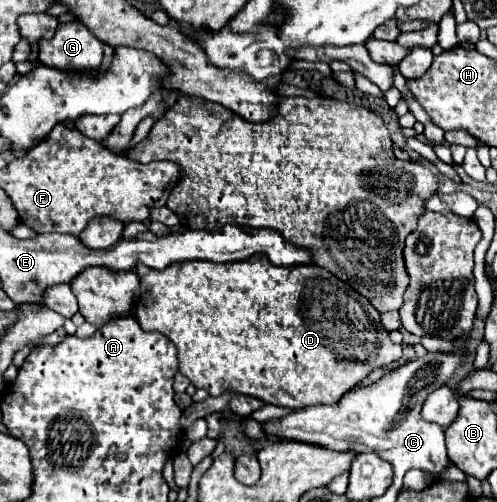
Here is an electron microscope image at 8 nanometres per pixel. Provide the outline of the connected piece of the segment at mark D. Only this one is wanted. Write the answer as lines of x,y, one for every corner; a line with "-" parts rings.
253,255
249,259
237,261
237,263
213,263
213,261
179,261
163,271
149,269
141,263
137,263
135,273
141,281
141,297
135,307
137,323
143,331
159,331
171,339
171,343
177,347
177,359
179,359
179,373
185,375
197,389
209,391
209,395
221,395
227,389
233,389
243,395
257,397
265,403
283,405
283,407
309,407
319,403
337,403
343,393
353,389
357,383
361,383
373,369
383,367
387,363
399,361
401,357
401,345
391,343
387,329
379,321
379,311
373,309
373,305
361,297
353,287
337,279
333,273
329,273
323,267
317,265
291,265
291,267
275,267
267,257

